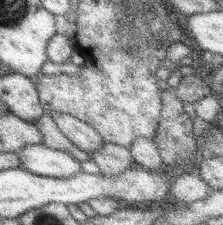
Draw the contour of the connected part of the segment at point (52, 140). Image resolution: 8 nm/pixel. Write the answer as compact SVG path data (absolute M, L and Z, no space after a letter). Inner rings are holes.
M43 114L36 120L30 122L30 124L35 126L37 131L39 131L39 134L41 134L43 138L41 139L41 144L45 146L45 148L69 154L73 156L75 160L81 162L90 159L90 153L79 150L79 148L77 148L72 142L69 142L69 140L61 134L61 131L59 131L53 123L52 116Z

